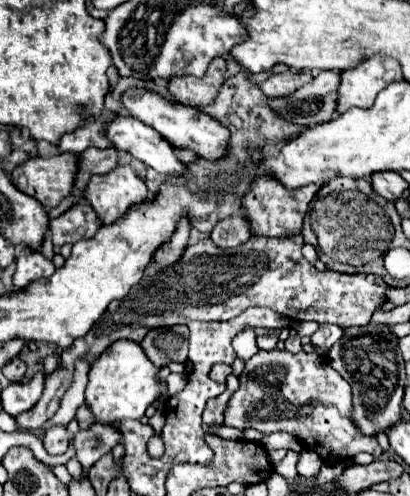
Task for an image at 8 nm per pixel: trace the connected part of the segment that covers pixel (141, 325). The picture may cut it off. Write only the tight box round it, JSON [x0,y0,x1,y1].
[16,234,386,428]

